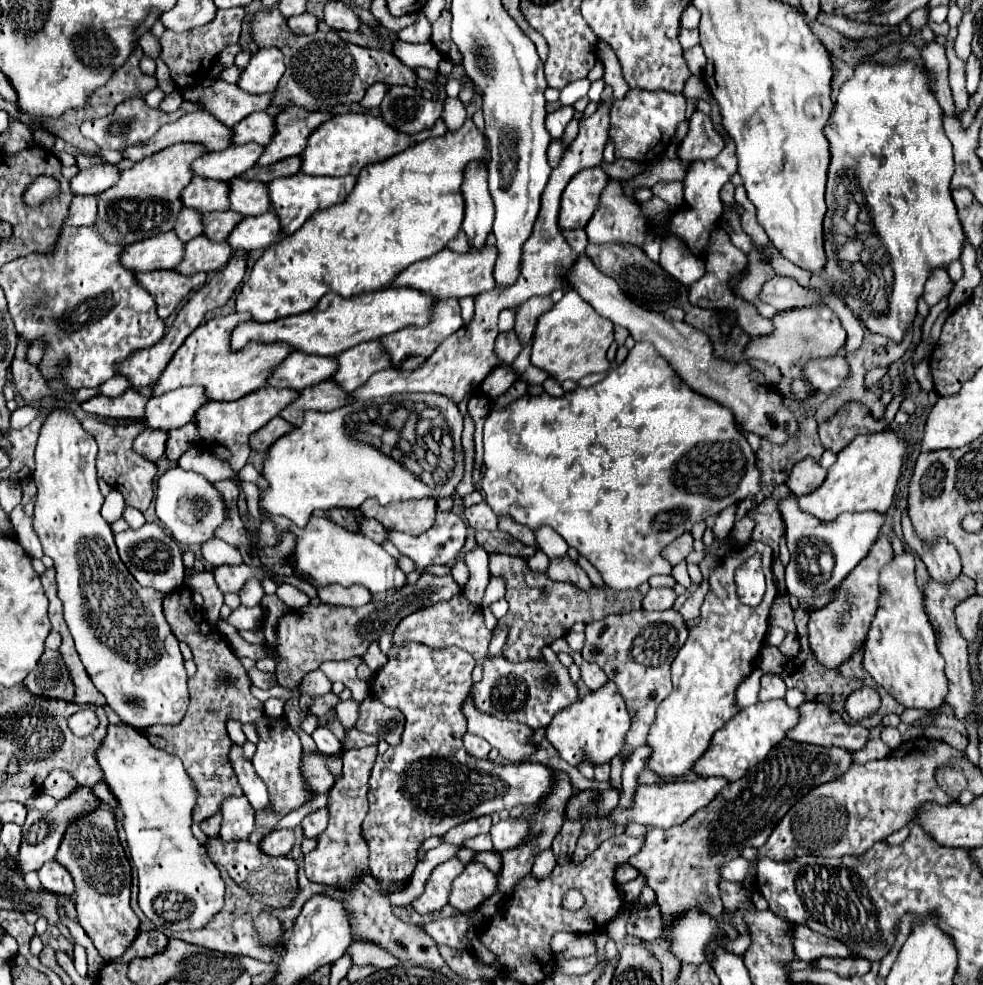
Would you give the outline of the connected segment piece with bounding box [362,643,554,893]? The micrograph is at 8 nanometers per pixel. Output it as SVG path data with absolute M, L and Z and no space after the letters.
M404 643L402 647L392 647L388 657L390 661L376 673L370 693L384 705L398 707L406 717L406 727L402 743L376 757L368 783L370 811L362 823L362 833L370 847L370 875L380 883L384 893L402 889L410 881L418 863L416 853L428 837L446 835L460 823L482 815L494 815L502 809L540 805L554 787L554 771L550 767L534 763L492 763L488 759L476 759L464 749L462 733L466 731L466 717L460 705L472 689L470 675L476 665L472 655L458 647L438 651L418 643Z

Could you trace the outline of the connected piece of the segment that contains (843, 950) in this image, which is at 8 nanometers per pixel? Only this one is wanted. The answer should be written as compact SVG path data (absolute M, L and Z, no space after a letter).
M792 925L792 945L794 945L796 957L802 961L816 961L818 957L850 957L852 955L848 947L844 947L840 941L828 939L816 931L810 931L808 925Z

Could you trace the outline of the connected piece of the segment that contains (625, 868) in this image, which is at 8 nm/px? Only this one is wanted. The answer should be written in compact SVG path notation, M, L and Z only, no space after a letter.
M624 863L624 865L620 865L620 867L616 869L616 881L618 881L618 883L632 881L636 875L638 875L638 871L636 871L630 863Z

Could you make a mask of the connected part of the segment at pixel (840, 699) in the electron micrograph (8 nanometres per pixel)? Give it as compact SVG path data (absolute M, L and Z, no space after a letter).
M800 647L798 655L796 655L794 659L788 659L788 661L784 663L784 669L782 669L778 675L784 679L784 683L788 685L788 689L792 689L792 687L794 687L794 689L800 689L808 701L820 701L820 703L830 705L830 707L832 707L834 711L838 711L844 719L846 719L846 711L844 711L844 701L846 701L846 697L848 697L852 691L856 691L856 689L872 687L874 691L878 691L878 695L880 695L880 699L882 699L882 705L880 705L880 709L874 713L874 717L870 717L870 719L872 719L872 725L870 725L870 719L862 721L862 725L868 725L868 727L878 725L880 719L882 719L884 715L888 715L888 713L902 715L902 711L906 709L906 707L898 705L898 703L892 699L892 695L888 695L888 691L884 691L878 683L874 683L874 679L862 669L862 649L860 649L858 653L854 653L854 655L852 655L844 665L840 665L838 669L826 669L826 667L822 667L820 663L816 663L816 659L814 659L810 647Z

